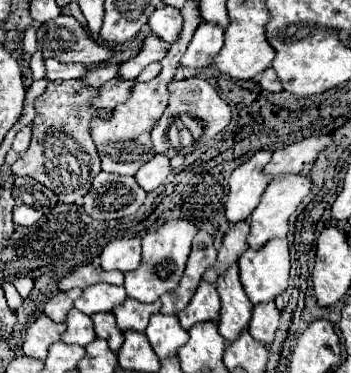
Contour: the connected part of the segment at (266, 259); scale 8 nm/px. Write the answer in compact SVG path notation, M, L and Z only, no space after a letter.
M272 239L266 241L258 251L246 249L240 259L240 283L248 299L258 305L264 301L272 301L278 293L288 287L288 271L290 271L290 249L288 241Z

